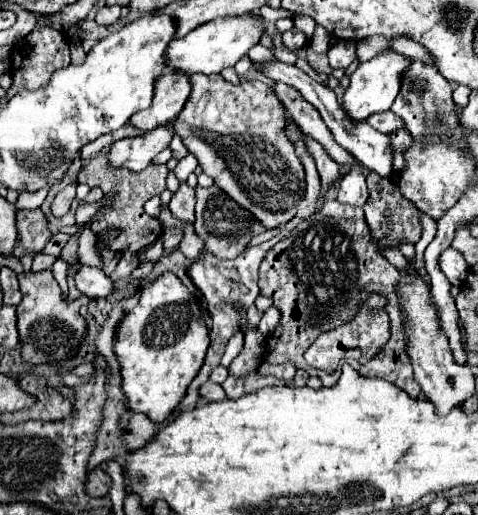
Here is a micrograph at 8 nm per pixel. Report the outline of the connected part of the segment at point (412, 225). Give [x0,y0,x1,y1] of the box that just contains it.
[365,174,421,252]

